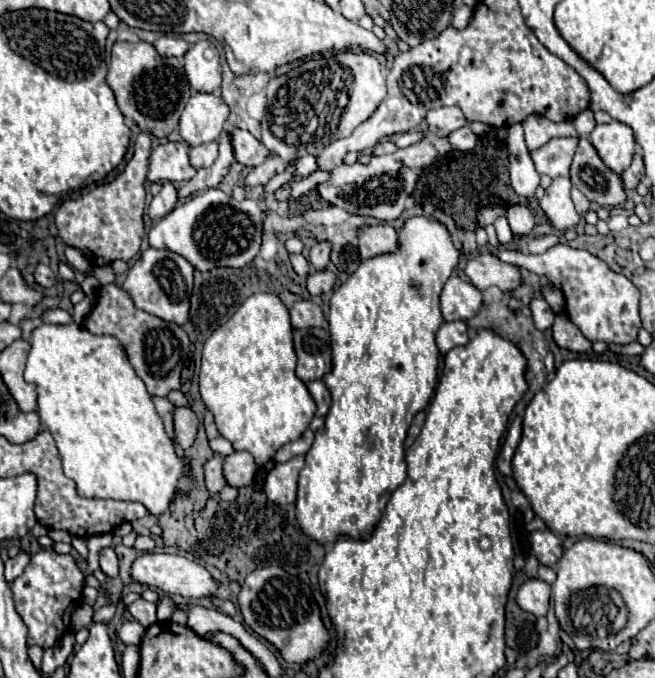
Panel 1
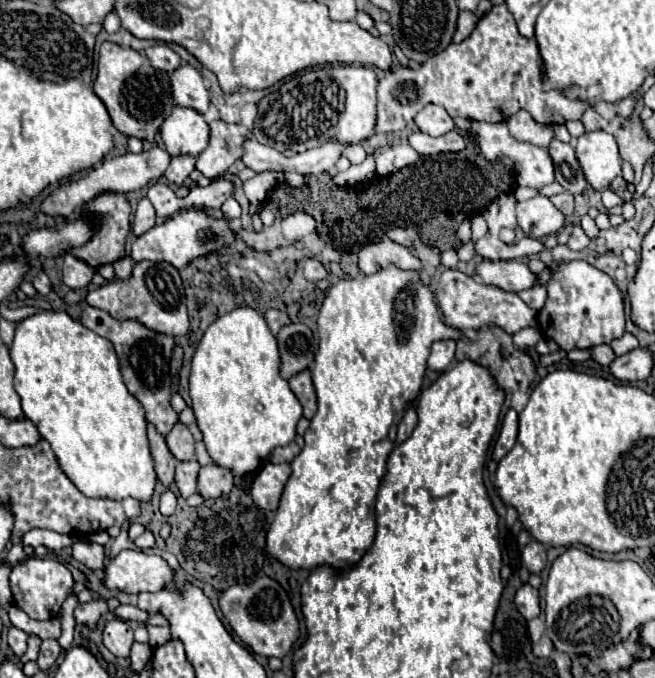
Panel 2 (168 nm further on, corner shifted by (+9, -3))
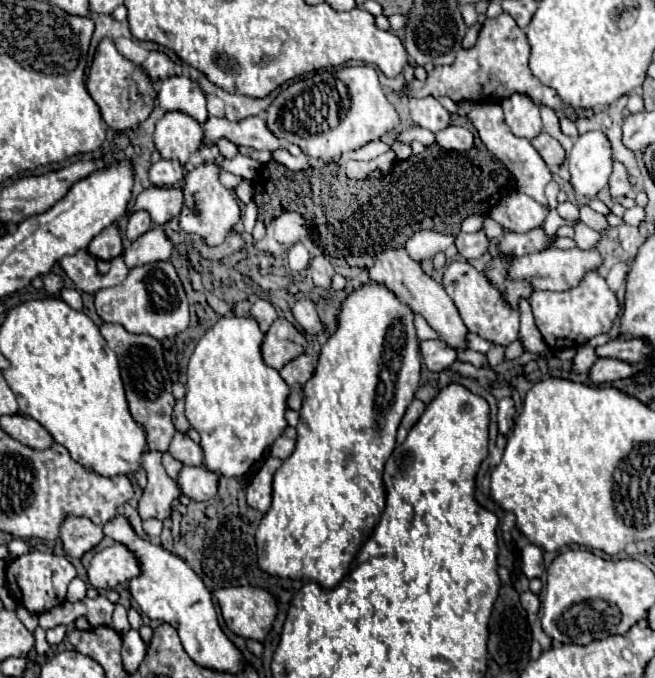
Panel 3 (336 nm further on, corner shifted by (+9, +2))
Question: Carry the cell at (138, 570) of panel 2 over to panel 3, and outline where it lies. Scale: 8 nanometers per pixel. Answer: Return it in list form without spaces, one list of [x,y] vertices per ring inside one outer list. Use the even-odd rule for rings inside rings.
[[[114,544],[94,554],[88,566],[90,584],[98,590],[112,590],[138,574],[138,560],[126,546]]]

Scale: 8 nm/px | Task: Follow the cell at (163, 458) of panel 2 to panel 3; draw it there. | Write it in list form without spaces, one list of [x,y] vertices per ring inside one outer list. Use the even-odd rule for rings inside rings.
[[[146,450],[142,454],[142,468],[146,470],[146,476],[148,476],[148,484],[138,502],[138,512],[140,512],[142,520],[170,518],[172,502],[180,496],[180,490],[174,486],[174,480],[166,474],[166,470],[162,466],[162,454]]]

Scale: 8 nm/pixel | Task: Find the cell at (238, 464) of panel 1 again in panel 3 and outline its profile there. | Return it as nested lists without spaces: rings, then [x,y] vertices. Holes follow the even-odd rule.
[[[184,466],[176,478],[176,486],[192,500],[210,500],[218,492],[218,476],[204,466]]]

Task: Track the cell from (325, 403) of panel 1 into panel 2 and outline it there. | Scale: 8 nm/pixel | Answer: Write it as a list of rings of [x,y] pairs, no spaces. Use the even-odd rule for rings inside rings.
[[[302,371],[302,373],[294,375],[294,379],[290,379],[288,383],[290,383],[290,389],[294,391],[294,395],[298,397],[298,401],[302,403],[304,417],[312,419],[316,409],[318,409],[318,403],[316,403],[316,391],[314,391],[314,385],[312,385],[310,371]]]

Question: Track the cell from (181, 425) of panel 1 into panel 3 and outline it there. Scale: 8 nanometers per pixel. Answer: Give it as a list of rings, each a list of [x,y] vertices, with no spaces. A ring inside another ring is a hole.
[[[176,432],[168,452],[186,466],[202,466],[202,448],[182,432]]]

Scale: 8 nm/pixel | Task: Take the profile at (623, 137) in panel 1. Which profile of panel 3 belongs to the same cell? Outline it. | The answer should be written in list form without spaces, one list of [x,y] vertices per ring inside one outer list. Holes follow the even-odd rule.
[[[586,132],[576,138],[568,156],[570,186],[584,198],[594,198],[612,172],[612,152],[602,132]]]

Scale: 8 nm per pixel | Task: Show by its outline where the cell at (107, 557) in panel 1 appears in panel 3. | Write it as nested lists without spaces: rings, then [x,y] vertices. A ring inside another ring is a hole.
[[[66,514],[60,524],[60,540],[64,552],[74,558],[80,558],[84,552],[92,550],[102,540],[102,536],[102,526],[76,514]]]

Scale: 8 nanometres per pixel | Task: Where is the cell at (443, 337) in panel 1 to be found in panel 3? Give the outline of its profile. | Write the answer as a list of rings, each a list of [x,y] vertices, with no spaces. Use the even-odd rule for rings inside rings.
[[[422,340],[420,342],[420,356],[428,370],[442,372],[456,360],[456,352],[446,346],[442,340]]]

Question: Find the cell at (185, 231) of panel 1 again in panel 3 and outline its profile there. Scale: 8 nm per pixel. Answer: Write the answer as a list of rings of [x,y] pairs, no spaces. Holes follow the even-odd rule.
[[[154,228],[142,234],[138,240],[134,240],[132,246],[122,252],[122,258],[128,268],[134,268],[158,260],[168,260],[170,252],[172,252],[172,242],[160,228]]]

